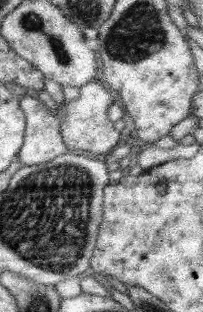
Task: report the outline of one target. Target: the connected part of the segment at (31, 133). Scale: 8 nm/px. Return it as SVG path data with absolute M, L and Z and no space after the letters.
M24 95L20 99L20 109L25 115L25 134L18 158L24 166L47 163L72 151L64 145L58 117L40 100Z

